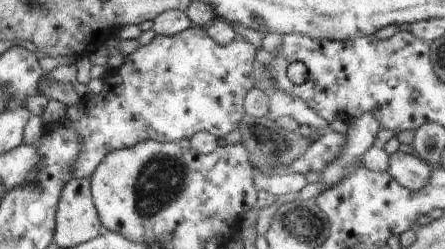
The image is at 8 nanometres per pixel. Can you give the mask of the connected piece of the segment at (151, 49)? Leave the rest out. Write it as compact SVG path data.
M191 26L182 30L181 32L173 36L161 36L155 35L154 39L149 42L147 45L140 45L135 52L125 56L121 68L117 70L111 70L108 68L106 73L103 75L103 89L101 92L97 93L91 101L84 101L86 104L85 116L77 122L69 120L69 117L65 117L62 120L66 124L69 130L73 130L75 134L79 134L81 138L81 148L79 148L79 156L77 156L77 162L75 166L71 168L71 176L73 178L88 178L93 174L93 171L99 163L106 157L106 154L109 154L111 151L119 150L123 148L129 148L139 144L139 142L145 142L147 140L155 140L155 142L173 142L179 143L183 138L191 138L193 135L197 134L199 131L205 131L209 134L213 134L217 139L219 137L225 137L231 130L238 128L241 119L246 115L244 110L244 98L249 90L253 89L255 84L252 78L253 76L253 63L255 62L255 54L257 48L259 47L256 39L260 37L259 32L252 33L251 37L244 37L243 34L235 35L233 42L227 44L227 46L219 46L219 43L216 43L210 35L207 33L206 27L197 27Z

